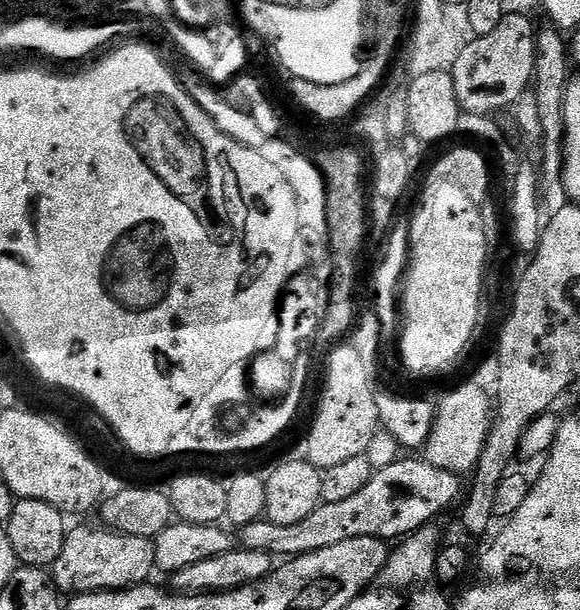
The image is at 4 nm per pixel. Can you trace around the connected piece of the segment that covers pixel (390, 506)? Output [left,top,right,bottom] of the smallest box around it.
[237,458,462,561]

